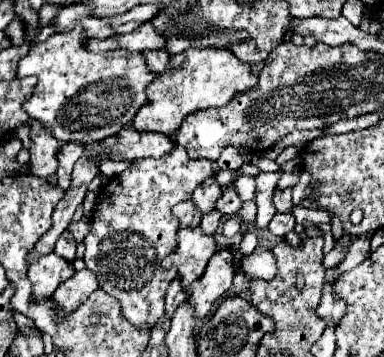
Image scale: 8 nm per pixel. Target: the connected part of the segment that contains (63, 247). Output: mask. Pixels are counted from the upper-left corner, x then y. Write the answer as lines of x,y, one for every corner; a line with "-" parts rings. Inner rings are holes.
64,230
62,236
56,240
54,254
62,256
62,258
68,258
68,260
76,258
76,240
74,240
74,236
70,230

